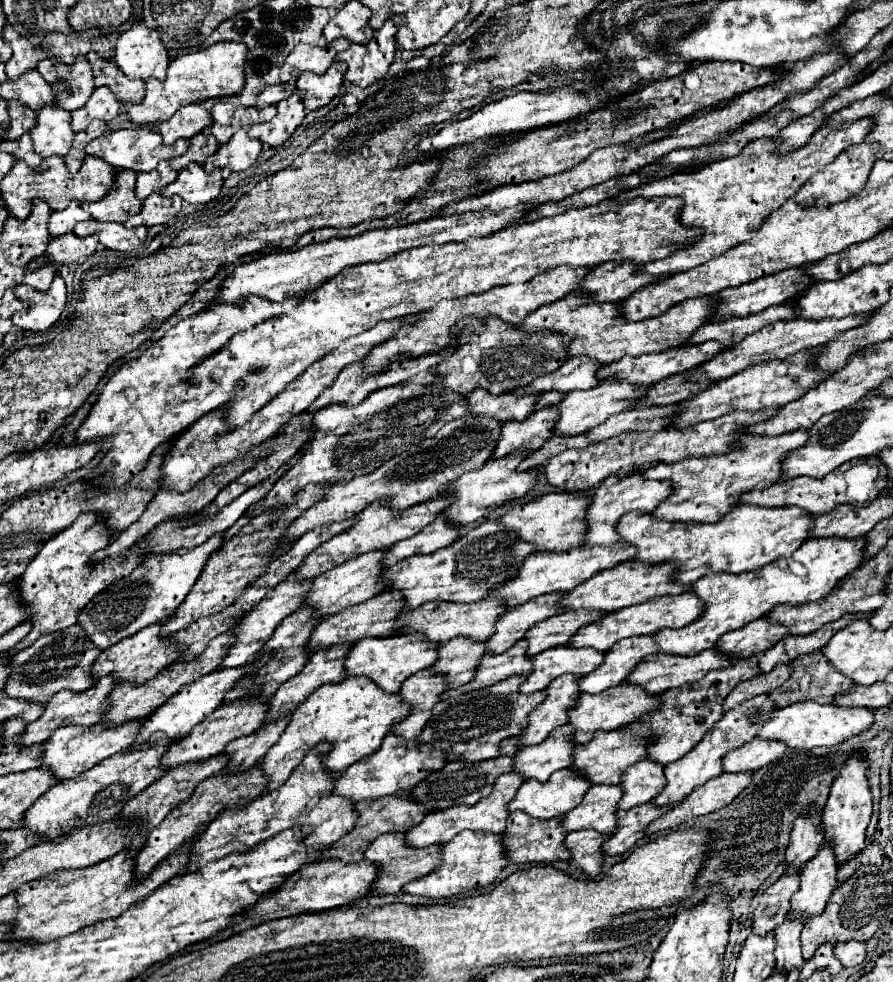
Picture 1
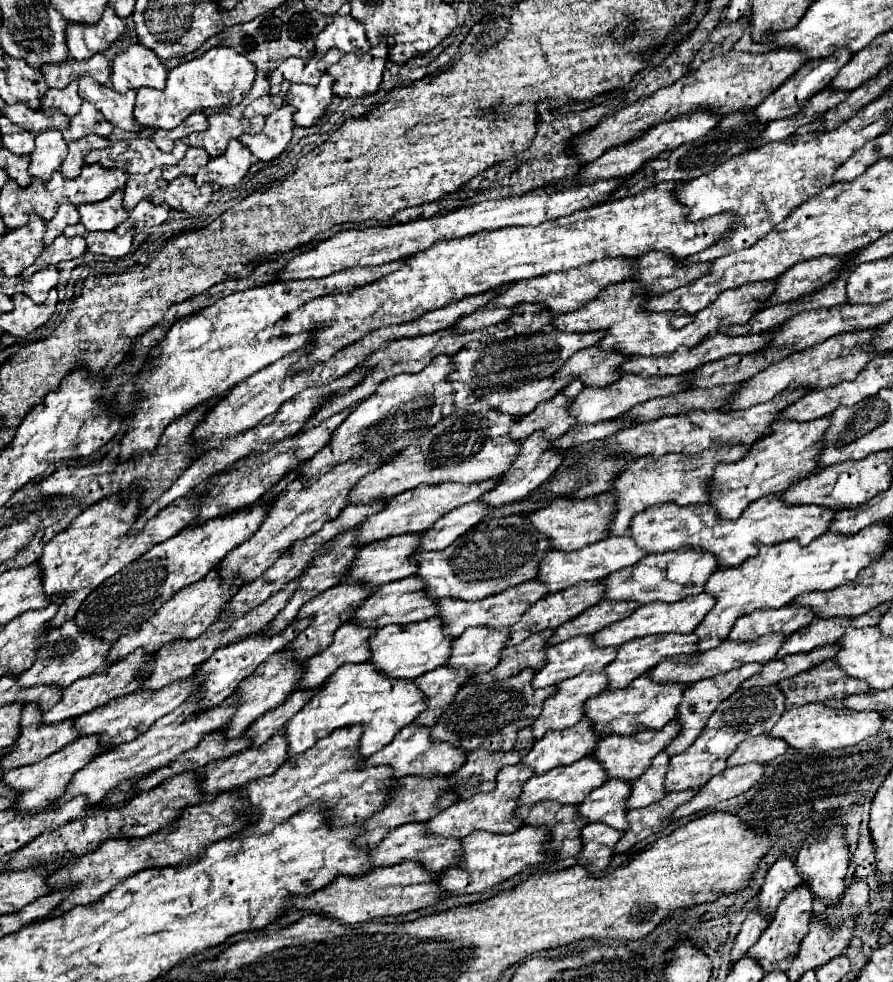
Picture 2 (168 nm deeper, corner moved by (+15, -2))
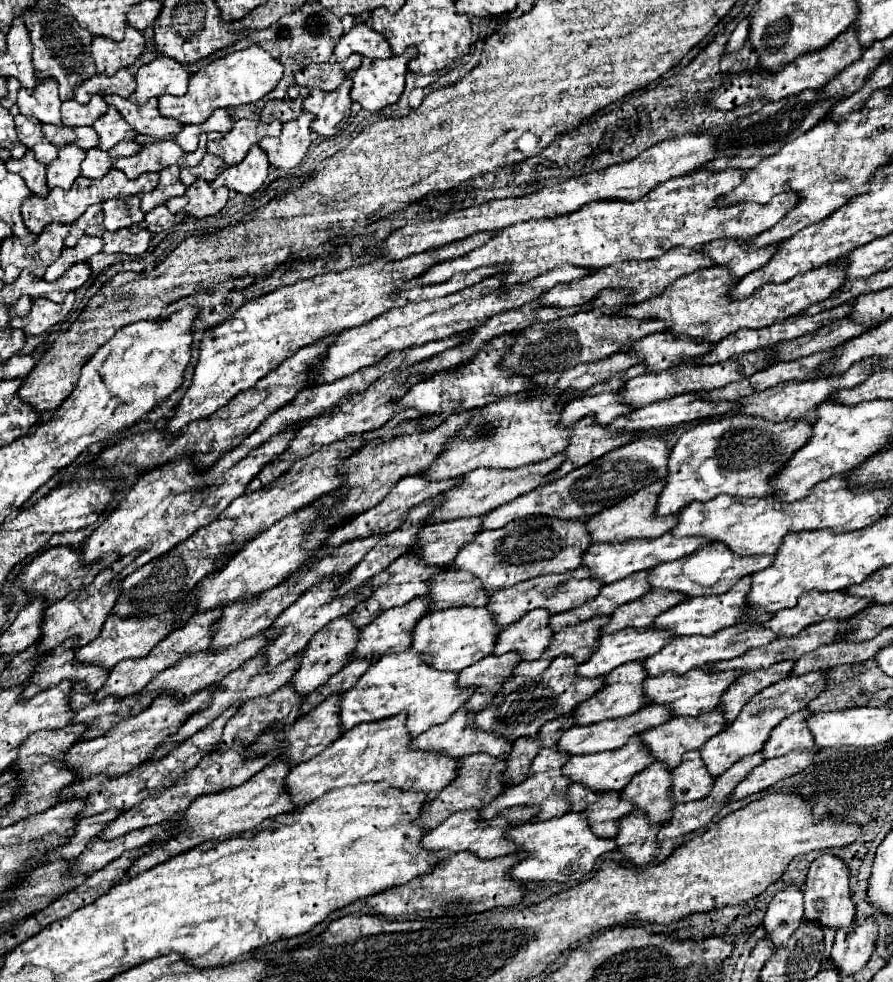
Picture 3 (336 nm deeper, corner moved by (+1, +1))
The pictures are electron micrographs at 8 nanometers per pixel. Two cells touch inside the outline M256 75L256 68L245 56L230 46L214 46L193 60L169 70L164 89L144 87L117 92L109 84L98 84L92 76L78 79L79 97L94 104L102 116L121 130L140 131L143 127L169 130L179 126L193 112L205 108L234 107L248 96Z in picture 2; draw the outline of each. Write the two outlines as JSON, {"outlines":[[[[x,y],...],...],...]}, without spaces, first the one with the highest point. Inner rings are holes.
{"outlines":[[[[214,46],[199,57],[169,70],[164,89],[137,89],[133,117],[142,128],[175,128],[193,112],[203,111],[205,108],[234,107],[241,103],[252,88],[255,75],[255,66],[234,48]]],[[[80,76],[78,79],[79,97],[94,104],[102,116],[121,130],[140,131],[133,117],[136,103],[136,90],[117,92],[109,84],[98,84],[92,76]]]]}

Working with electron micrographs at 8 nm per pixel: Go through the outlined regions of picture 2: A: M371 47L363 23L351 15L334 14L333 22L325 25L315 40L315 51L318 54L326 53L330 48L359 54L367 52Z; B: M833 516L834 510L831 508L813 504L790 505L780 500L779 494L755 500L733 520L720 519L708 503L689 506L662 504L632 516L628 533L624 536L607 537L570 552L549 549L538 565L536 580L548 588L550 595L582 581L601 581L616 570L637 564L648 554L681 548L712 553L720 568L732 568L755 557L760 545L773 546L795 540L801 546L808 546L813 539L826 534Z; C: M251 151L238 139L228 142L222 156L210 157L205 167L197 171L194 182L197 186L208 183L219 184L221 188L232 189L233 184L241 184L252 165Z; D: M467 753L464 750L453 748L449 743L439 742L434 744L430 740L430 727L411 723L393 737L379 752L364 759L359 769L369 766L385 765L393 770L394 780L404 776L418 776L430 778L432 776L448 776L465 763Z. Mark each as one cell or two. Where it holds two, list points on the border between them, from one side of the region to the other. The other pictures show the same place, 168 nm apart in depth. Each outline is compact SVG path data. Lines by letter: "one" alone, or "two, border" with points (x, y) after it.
A: one
B: two, border (627, 533), (639, 547), (648, 553)
C: one
D: one

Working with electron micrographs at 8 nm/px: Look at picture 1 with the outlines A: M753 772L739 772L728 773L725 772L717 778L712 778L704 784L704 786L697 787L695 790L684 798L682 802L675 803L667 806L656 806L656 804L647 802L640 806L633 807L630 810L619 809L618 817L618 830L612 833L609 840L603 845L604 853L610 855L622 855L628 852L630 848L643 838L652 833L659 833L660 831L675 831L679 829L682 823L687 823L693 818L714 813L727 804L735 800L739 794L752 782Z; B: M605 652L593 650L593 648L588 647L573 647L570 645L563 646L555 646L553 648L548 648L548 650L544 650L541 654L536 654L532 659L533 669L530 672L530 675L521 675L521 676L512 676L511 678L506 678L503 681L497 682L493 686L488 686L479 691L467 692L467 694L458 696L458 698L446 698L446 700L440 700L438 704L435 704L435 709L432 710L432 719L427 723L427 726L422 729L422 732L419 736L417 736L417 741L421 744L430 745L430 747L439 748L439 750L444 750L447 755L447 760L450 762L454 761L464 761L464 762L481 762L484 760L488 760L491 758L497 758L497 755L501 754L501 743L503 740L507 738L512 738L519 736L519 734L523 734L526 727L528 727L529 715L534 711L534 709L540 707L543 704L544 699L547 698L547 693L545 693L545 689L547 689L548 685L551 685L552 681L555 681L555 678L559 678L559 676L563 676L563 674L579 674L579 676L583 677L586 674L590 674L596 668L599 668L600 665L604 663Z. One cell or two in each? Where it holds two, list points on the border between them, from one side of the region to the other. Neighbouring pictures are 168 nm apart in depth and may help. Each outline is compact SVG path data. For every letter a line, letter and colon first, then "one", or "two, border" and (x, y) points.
A: two, border (677, 803), (657, 817), (644, 830), (646, 835)
B: two, border (527, 675), (519, 685), (519, 688), (524, 693), (544, 691)

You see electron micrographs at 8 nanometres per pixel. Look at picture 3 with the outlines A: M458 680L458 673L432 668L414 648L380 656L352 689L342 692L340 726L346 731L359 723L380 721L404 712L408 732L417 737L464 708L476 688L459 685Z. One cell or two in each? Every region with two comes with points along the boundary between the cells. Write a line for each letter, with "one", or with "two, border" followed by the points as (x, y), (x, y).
A: one

